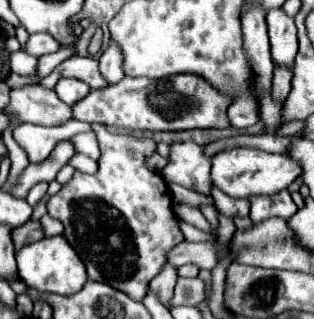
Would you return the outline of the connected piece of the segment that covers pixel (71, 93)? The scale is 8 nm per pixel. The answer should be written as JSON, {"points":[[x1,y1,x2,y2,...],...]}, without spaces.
{"points":[[63,77,63,79,57,83,57,87,55,87,57,97,59,97,63,103,67,103,67,105,75,105,75,103,81,101,83,97,87,97,89,91,91,91,91,87,89,87,87,83,77,81,77,79,65,79,65,77]]}

